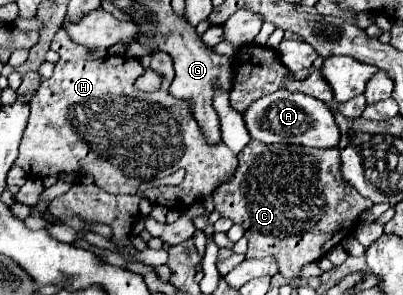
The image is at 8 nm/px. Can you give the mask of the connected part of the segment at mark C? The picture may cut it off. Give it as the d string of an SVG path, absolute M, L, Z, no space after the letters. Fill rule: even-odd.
M250 141L244 151L238 153L236 175L214 191L216 211L222 217L232 219L244 227L248 237L246 259L274 257L278 271L288 279L298 279L304 265L314 263L328 255L344 237L354 231L358 217L372 207L372 201L364 199L344 177L340 175L340 153L338 149L316 149L300 145L266 145Z

